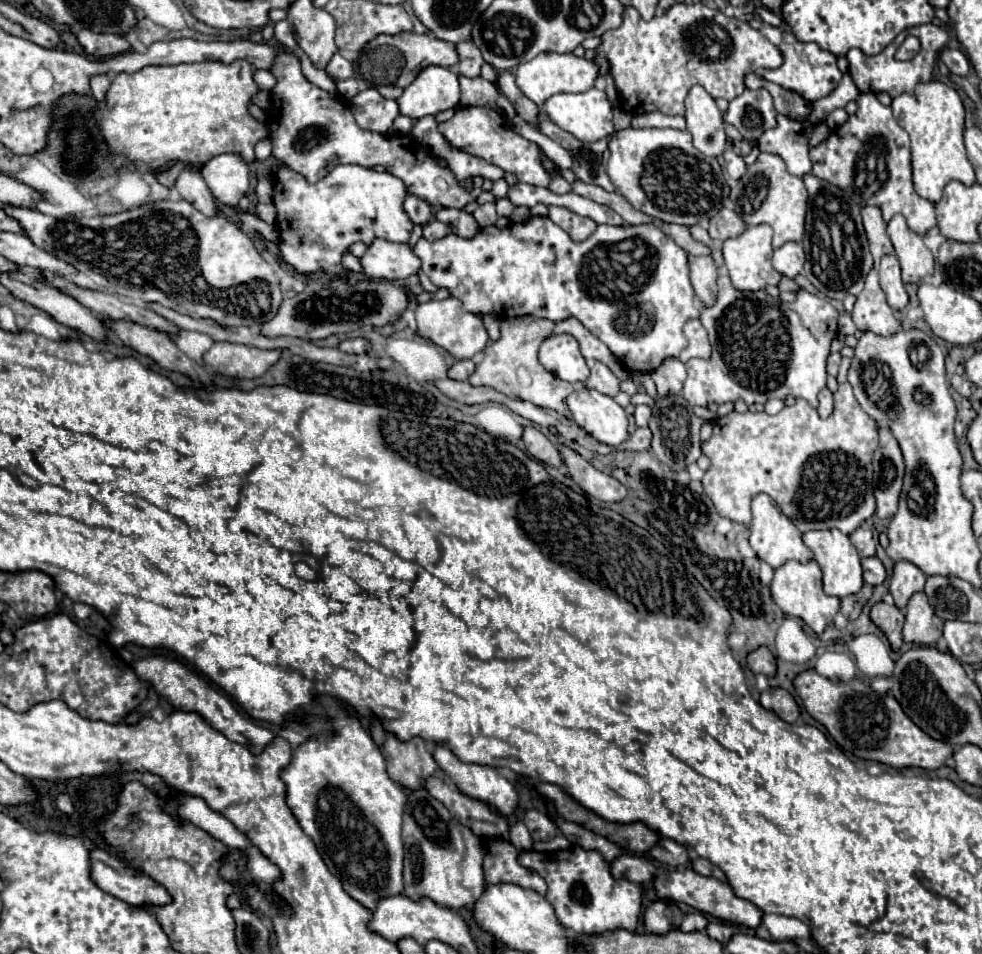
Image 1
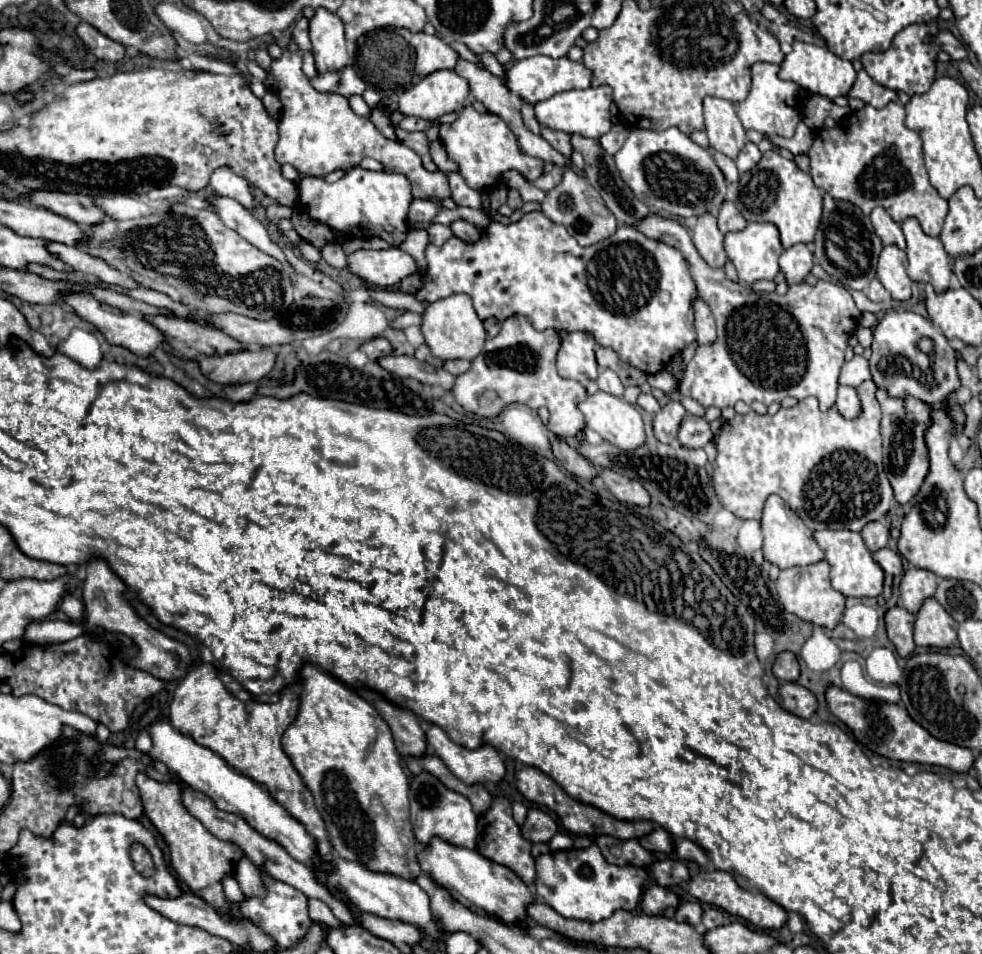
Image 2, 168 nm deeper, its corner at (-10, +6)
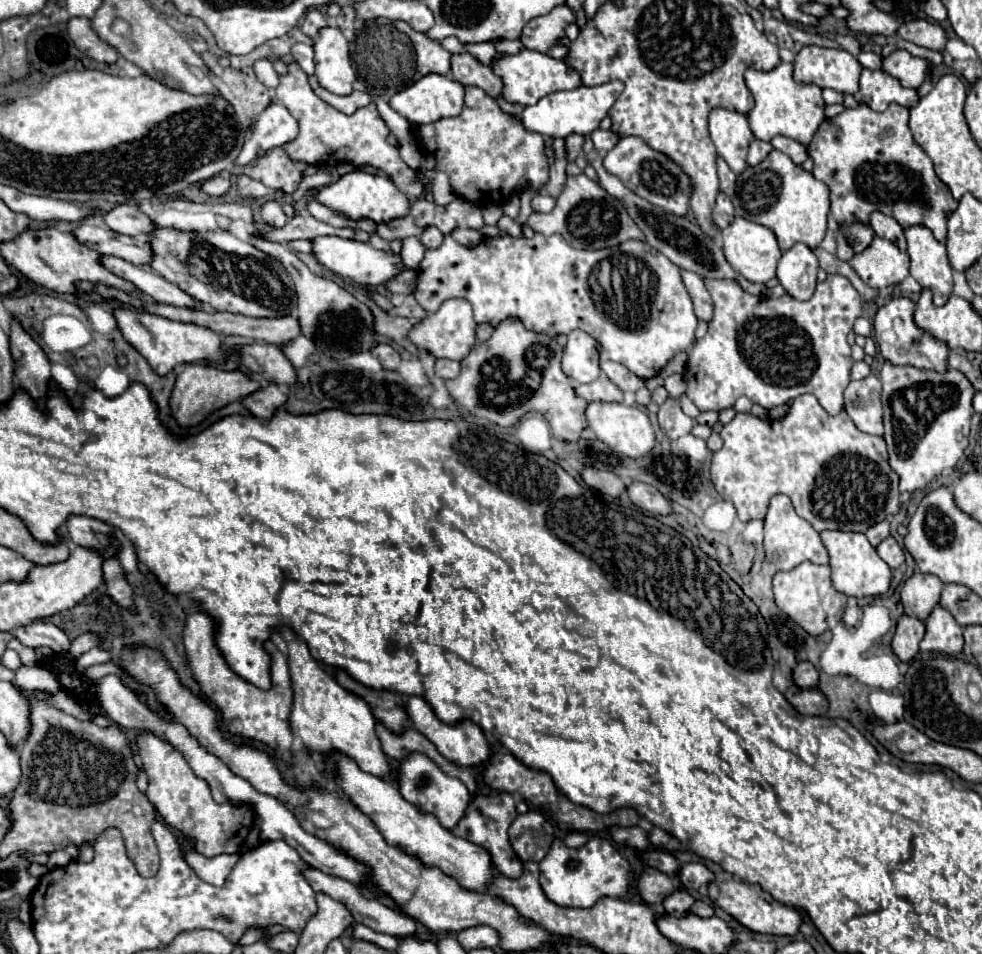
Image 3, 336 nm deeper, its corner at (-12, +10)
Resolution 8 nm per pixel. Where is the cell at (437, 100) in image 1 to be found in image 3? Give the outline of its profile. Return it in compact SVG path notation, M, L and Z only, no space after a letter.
M426 75L420 81L416 81L414 85L410 85L404 91L398 91L388 105L398 111L402 117L406 117L410 121L410 125L420 127L420 125L428 125L434 121L440 121L444 117L458 117L462 107L464 107L464 87L458 81L452 81L450 77L444 75Z

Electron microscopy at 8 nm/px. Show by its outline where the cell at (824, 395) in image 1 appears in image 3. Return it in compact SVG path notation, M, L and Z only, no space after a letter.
M868 375L860 381L850 381L850 385L844 391L846 401L846 413L854 421L854 425L868 433L868 435L884 435L884 407L880 401L882 385L880 379L874 375Z

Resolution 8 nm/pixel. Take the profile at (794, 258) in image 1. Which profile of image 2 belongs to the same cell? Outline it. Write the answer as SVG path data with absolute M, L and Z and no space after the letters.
M804 243L792 245L780 257L780 269L786 275L788 285L802 283L804 277L810 273L812 265L814 265L814 257L812 257L810 249Z

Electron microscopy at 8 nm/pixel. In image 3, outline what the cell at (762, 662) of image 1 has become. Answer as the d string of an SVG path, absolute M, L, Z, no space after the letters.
M798 663L792 677L794 677L794 683L800 689L814 689L814 687L818 687L818 669L812 663Z

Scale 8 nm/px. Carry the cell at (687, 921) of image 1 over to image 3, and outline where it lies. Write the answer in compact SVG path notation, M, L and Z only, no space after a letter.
M676 889L676 891L672 891L672 893L664 899L664 909L666 909L668 913L676 915L676 917L682 917L684 913L690 911L692 903L694 903L694 897L692 897L688 891Z

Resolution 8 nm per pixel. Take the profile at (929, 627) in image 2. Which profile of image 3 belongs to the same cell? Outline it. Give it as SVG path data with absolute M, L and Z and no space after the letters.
M938 605L926 621L926 635L920 643L920 651L956 657L964 649L962 633L964 629L956 623L956 619Z

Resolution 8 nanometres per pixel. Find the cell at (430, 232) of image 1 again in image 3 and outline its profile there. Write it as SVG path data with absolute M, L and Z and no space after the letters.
M428 227L422 237L420 237L420 243L426 247L426 249L436 249L440 247L440 241L444 239L444 235L436 229L436 227Z

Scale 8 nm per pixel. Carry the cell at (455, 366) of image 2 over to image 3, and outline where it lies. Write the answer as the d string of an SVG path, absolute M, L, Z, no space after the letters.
M436 359L436 375L442 379L452 379L460 373L460 363L450 359Z

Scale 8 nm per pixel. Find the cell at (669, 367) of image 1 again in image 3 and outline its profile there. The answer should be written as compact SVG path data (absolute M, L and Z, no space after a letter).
M670 399L660 405L658 423L660 423L660 429L670 439L678 439L682 435L688 435L694 427L694 421L680 409L678 401L670 401Z

